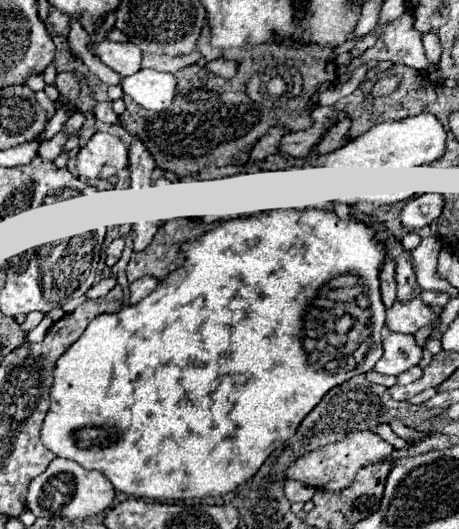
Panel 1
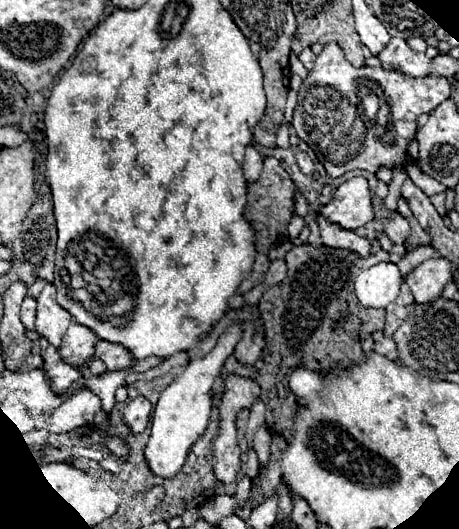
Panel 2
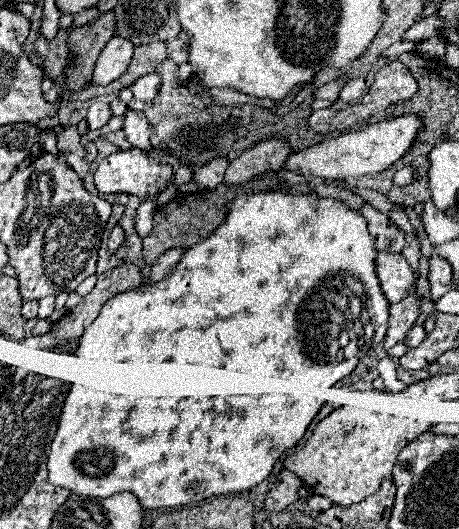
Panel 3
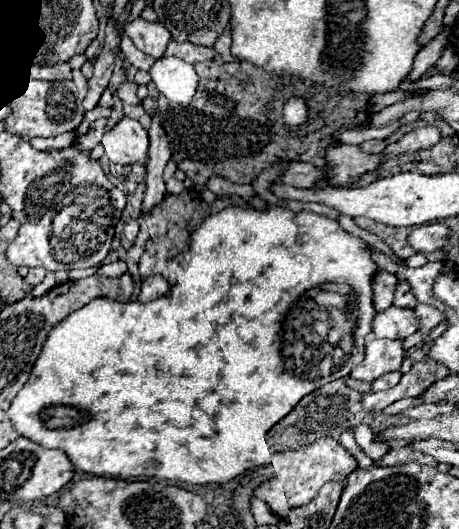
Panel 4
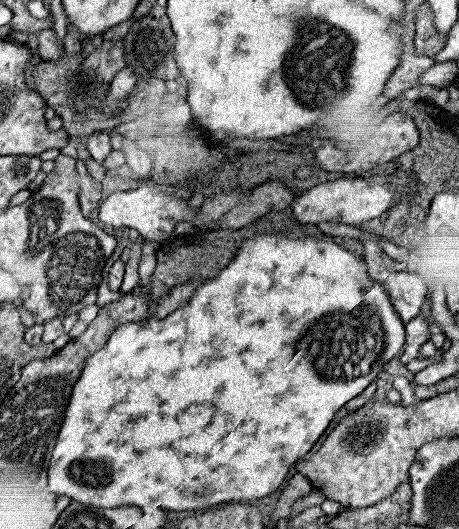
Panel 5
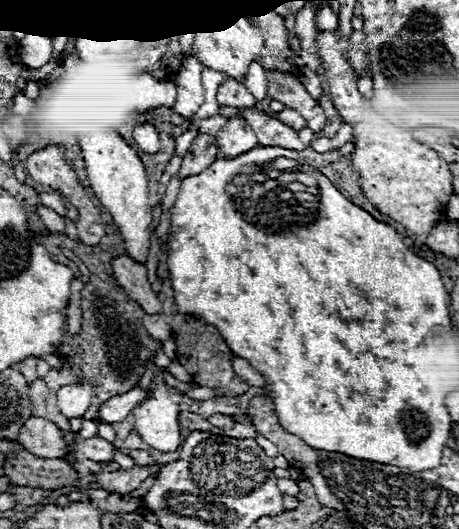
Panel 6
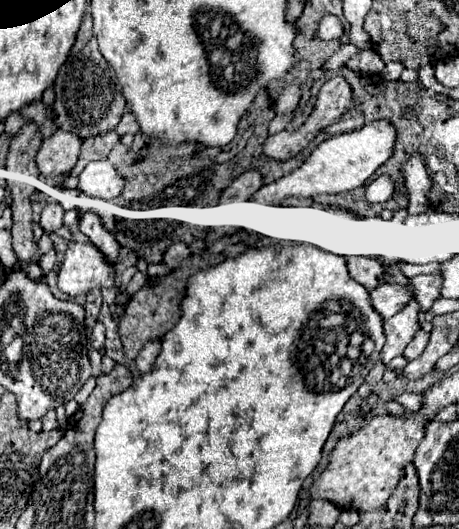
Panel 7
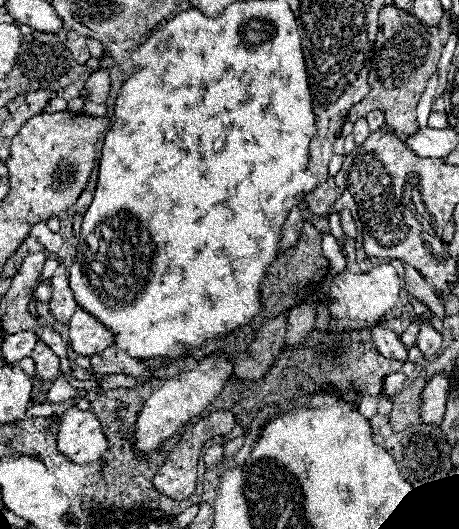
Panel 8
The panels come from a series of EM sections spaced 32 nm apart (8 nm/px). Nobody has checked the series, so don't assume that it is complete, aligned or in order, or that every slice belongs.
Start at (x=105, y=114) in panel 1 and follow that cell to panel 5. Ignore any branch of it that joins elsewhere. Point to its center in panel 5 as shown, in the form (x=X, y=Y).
(x=99, y=145)

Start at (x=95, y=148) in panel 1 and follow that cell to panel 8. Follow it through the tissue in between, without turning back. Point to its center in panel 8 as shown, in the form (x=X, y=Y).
(x=365, y=296)

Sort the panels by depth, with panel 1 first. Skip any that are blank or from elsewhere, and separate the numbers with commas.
1, 4, 2, 7, 6, 3, 8, 5

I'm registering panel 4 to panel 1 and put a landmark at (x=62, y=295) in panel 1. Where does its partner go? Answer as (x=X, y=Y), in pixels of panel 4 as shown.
(x=69, y=260)

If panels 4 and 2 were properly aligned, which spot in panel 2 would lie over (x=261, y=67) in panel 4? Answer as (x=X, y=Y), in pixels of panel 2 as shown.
(x=355, y=377)

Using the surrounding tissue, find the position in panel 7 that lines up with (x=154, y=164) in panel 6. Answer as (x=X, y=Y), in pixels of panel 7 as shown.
(x=355, y=198)

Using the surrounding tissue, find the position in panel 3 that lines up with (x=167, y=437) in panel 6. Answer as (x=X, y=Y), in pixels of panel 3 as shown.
(x=105, y=182)

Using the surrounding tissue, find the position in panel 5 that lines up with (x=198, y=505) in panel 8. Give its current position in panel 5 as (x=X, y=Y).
(x=393, y=98)

